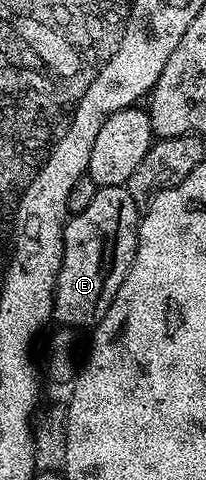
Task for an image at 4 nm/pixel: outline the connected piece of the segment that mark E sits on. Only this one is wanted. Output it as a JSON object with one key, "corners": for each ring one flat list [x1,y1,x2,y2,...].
{"corners":[[129,186,100,187,96,197,92,197,88,209,71,214,66,226,62,228,62,264,58,270,58,283,54,286,53,318,61,326,71,329,87,327,93,329,108,313,108,305,116,297,124,277,134,260,138,244,138,224,140,222,140,205,132,201]]}

